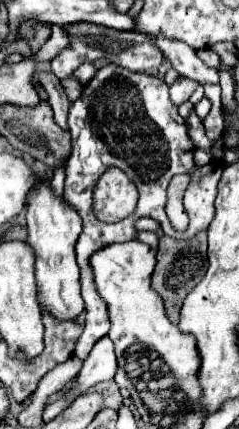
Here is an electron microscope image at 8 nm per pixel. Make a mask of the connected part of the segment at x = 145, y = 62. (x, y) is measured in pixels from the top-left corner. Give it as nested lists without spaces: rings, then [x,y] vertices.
[[[87,21],[71,23],[71,25],[65,25],[63,29],[69,35],[69,47],[63,49],[63,53],[59,53],[59,57],[55,57],[51,61],[51,71],[61,79],[73,75],[73,71],[81,63],[87,63],[87,61],[91,63],[97,59],[107,59],[119,67],[129,69],[129,71],[155,71],[165,61],[161,51],[149,41],[149,37],[145,33],[115,31],[115,29],[107,29],[103,25],[95,25],[95,23],[87,23]]]

